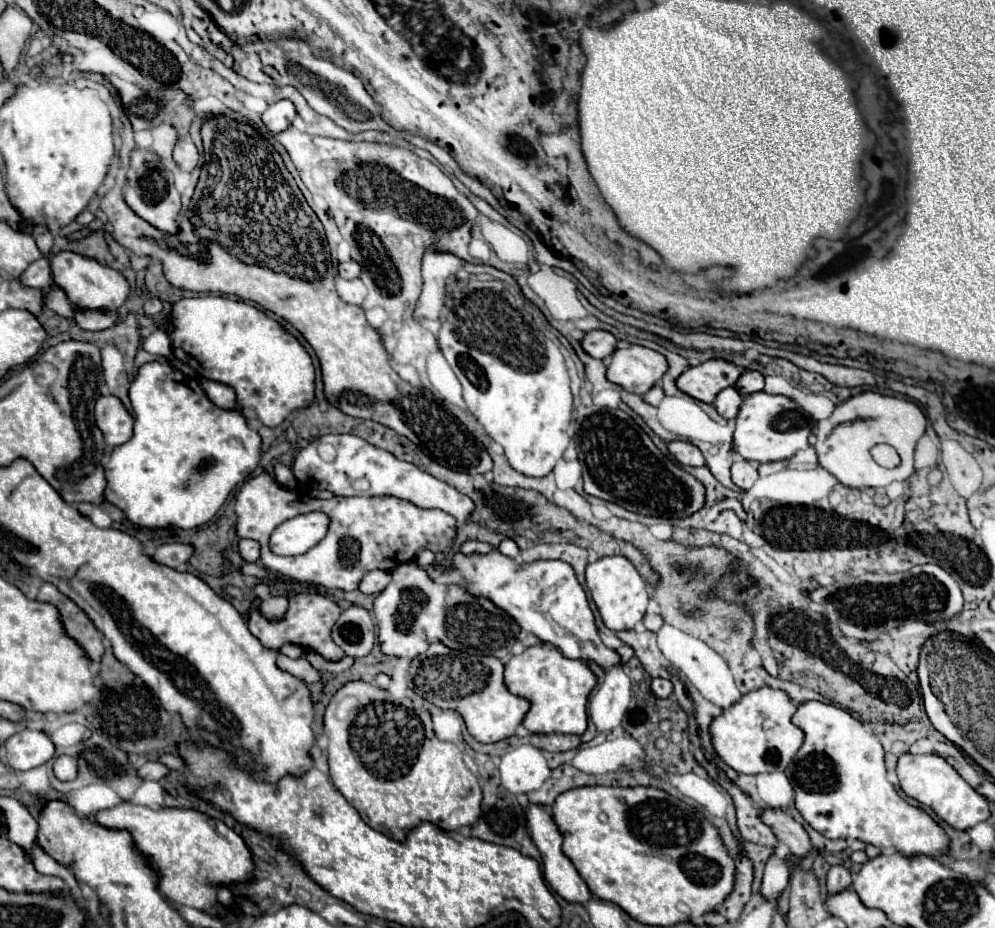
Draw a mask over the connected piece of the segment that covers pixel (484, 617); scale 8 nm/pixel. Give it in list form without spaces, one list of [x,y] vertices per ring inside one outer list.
[[[405,562],[393,570],[393,580],[375,598],[373,612],[379,626],[377,638],[381,652],[401,658],[417,658],[417,654],[423,654],[433,642],[467,654],[505,658],[511,654],[521,630],[509,614],[489,600],[475,598],[461,586],[435,584],[427,572],[413,562]]]

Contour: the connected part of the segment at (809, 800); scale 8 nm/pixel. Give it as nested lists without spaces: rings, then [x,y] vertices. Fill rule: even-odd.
[[[823,702],[801,704],[793,714],[793,724],[805,732],[805,740],[803,746],[793,756],[791,764],[785,768],[785,774],[795,790],[795,808],[811,828],[821,832],[825,838],[857,838],[877,848],[895,848],[905,856],[915,856],[915,854],[935,856],[947,850],[949,838],[939,828],[939,824],[921,808],[907,804],[897,794],[893,784],[887,780],[883,746],[867,724],[853,718],[845,710]]]

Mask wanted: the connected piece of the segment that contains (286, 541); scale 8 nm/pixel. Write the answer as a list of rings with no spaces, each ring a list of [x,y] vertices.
[[[309,512],[295,516],[273,532],[273,552],[283,556],[297,556],[311,550],[327,534],[329,518],[321,512]]]

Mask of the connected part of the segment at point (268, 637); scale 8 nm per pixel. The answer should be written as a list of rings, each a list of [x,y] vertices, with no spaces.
[[[295,594],[295,596],[289,598],[289,610],[287,610],[283,620],[269,622],[259,610],[255,610],[255,612],[251,612],[251,618],[249,618],[249,630],[255,638],[259,638],[259,642],[265,648],[271,648],[275,652],[279,652],[279,648],[285,642],[293,642],[293,644],[305,646],[305,648],[321,654],[329,662],[337,662],[337,660],[343,658],[343,650],[331,640],[331,626],[337,622],[339,614],[341,614],[339,606],[333,600],[329,600],[327,596]]]

